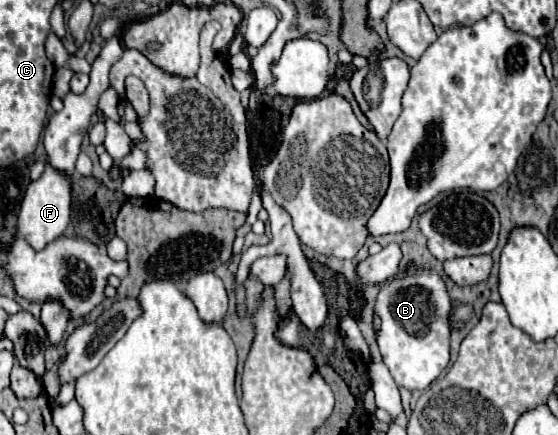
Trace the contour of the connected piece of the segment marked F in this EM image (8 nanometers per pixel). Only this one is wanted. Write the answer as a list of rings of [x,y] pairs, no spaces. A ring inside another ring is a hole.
[[[46,164],[44,174],[38,180],[32,180],[24,194],[20,214],[18,214],[18,232],[30,246],[36,246],[36,250],[42,250],[48,242],[52,242],[52,238],[58,238],[60,234],[64,234],[68,230],[70,202],[72,202],[70,176],[62,170],[56,170],[54,166]]]

